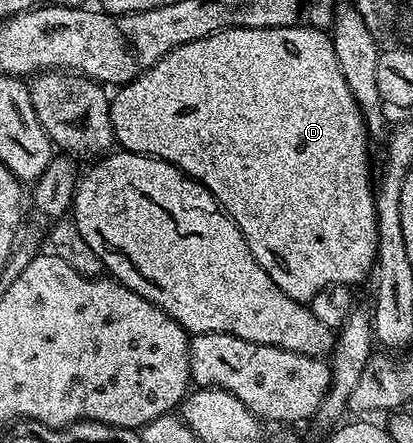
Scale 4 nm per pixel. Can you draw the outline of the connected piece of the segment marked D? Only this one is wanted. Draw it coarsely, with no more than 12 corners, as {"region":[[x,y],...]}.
{"region":[[221,30],[110,103],[280,292],[367,281],[366,121],[333,37]]}

